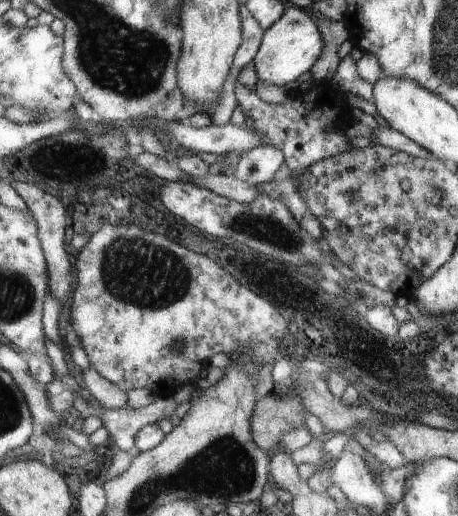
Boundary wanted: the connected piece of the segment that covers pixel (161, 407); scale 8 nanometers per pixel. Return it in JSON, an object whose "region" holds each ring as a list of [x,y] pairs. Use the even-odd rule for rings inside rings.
{"region":[[[80,396],[73,407],[81,416],[98,417],[102,425],[110,431],[111,439],[116,445],[131,456],[136,456],[138,453],[137,450],[133,450],[138,429],[149,423],[155,423],[157,420],[169,418],[173,413],[182,412],[177,403],[171,401],[171,398],[162,396],[156,397],[149,406],[137,409],[123,409],[123,407],[109,409],[94,396],[88,401]]]}

